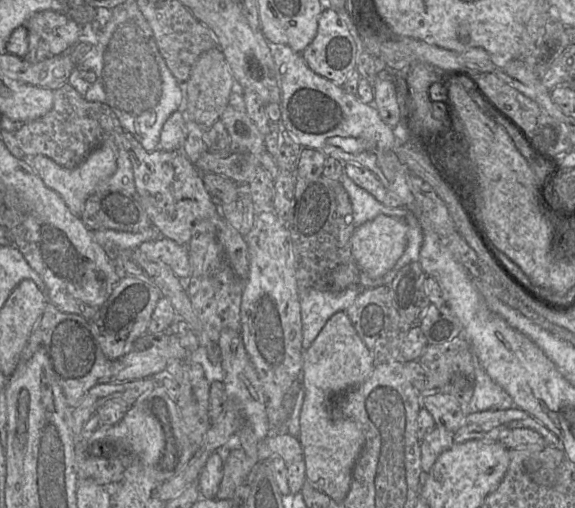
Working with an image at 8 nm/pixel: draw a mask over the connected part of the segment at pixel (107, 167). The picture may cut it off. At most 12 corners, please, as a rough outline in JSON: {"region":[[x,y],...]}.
{"region":[[106,138],[78,166],[38,154],[30,163],[78,217],[94,189],[117,170]]}

